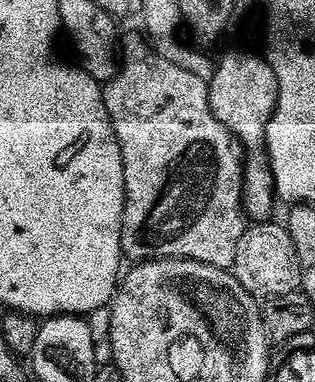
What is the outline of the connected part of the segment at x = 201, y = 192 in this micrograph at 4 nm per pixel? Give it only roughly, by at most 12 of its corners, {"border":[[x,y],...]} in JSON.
{"border":[[122,41],[120,252],[231,270],[242,153],[208,81]]}

